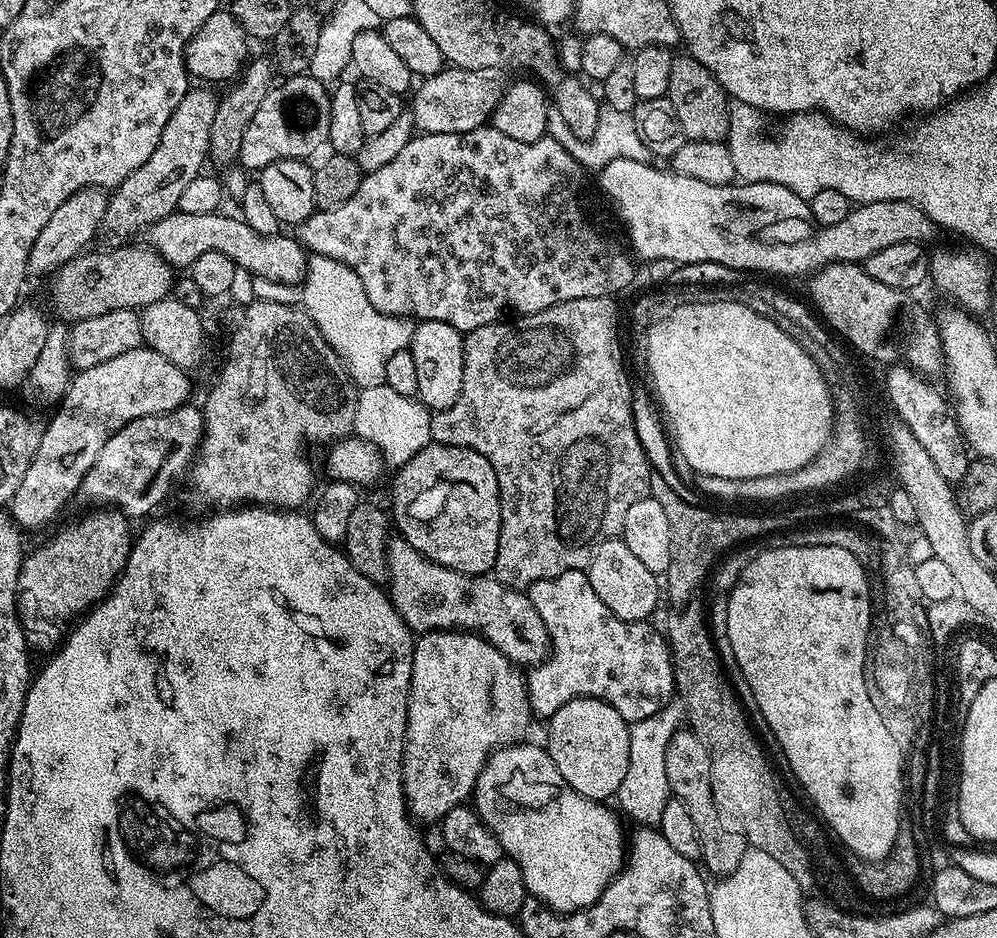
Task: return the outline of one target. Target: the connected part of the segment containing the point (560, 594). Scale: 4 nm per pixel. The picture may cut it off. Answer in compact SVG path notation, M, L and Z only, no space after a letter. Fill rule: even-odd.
M587 571L567 572L539 580L526 591L530 602L534 602L534 610L538 610L538 618L542 618L546 626L550 641L548 659L543 664L535 665L526 676L533 717L553 716L559 708L566 706L566 702L579 696L598 698L614 706L614 710L618 710L618 714L622 714L622 718L629 722L650 718L673 703L676 672L672 668L672 650L665 633L663 636L658 629L651 628L651 623L643 620L623 620L615 616L606 602L594 594Z

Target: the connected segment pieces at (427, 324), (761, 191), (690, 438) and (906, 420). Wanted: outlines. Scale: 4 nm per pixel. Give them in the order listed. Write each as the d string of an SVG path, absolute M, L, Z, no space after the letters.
M422 320L412 329L410 351L418 377L416 396L433 413L454 406L454 402L458 402L458 394L462 394L464 337L465 333L450 326L450 322L441 320Z
M616 157L599 169L600 188L608 195L608 200L612 203L612 208L616 211L618 219L624 223L624 228L628 231L628 240L632 243L631 251L644 259L644 262L659 262L663 260L672 261L673 265L680 264L721 264L724 268L741 268L744 272L769 272L772 276L804 276L811 277L813 274L825 268L828 264L855 264L870 258L870 254L878 254L878 250L886 250L886 246L894 246L894 242L906 242L914 240L917 242L929 242L938 234L938 227L918 206L910 202L901 200L887 200L886 202L870 202L869 204L858 204L852 211L842 218L842 222L834 222L834 226L820 227L812 218L812 210L809 201L805 197L794 194L794 190L786 190L786 186L778 186L774 182L754 182L746 184L743 182L733 182L722 186L710 186L710 182L698 182L698 178L686 178L686 174L678 174L669 170L667 167L655 168L652 164L644 164L643 159L631 160L630 158Z
M721 298L713 304L679 306L668 318L648 330L646 338L648 338L648 372L652 375L656 396L660 399L665 414L668 415L668 424L676 435L675 451L680 452L682 458L686 458L688 468L693 473L701 472L707 476L725 480L762 478L770 474L786 475L810 463L826 447L828 440L832 437L834 423L832 395L814 358L810 358L810 354L806 354L806 350L802 350L802 346L798 346L798 342L794 342L790 334L780 330L774 322L770 322L769 318L762 318L762 314L750 310L750 306L746 306L740 300Z
M893 363L884 376L884 388L888 391L888 400L896 411L895 419L905 424L918 438L918 443L930 454L938 474L946 478L948 483L959 485L961 478L966 474L970 463L970 449L964 435L960 433L960 424L950 407L945 395L936 388L931 388L929 381L919 372L912 371L906 364Z

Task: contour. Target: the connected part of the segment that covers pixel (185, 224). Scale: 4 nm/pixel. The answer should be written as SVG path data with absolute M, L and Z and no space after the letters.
M217 210L210 214L186 214L175 211L166 218L151 224L146 230L147 247L153 248L173 269L191 269L192 263L210 250L218 250L218 254L226 254L237 269L253 272L253 277L269 280L275 284L299 285L304 273L308 270L309 253L295 235L277 234L267 236L258 234L246 226L239 215L223 216L223 211Z

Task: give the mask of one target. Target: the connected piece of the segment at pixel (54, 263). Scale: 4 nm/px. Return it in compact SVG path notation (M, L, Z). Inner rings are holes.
M94 187L84 188L81 192L70 194L70 198L66 198L66 202L62 202L62 206L54 210L50 222L42 226L38 238L34 238L34 246L30 250L28 259L29 273L33 277L35 275L47 277L61 265L81 255L91 245L88 243L100 232L100 223L106 214L108 198L109 193L105 189Z

